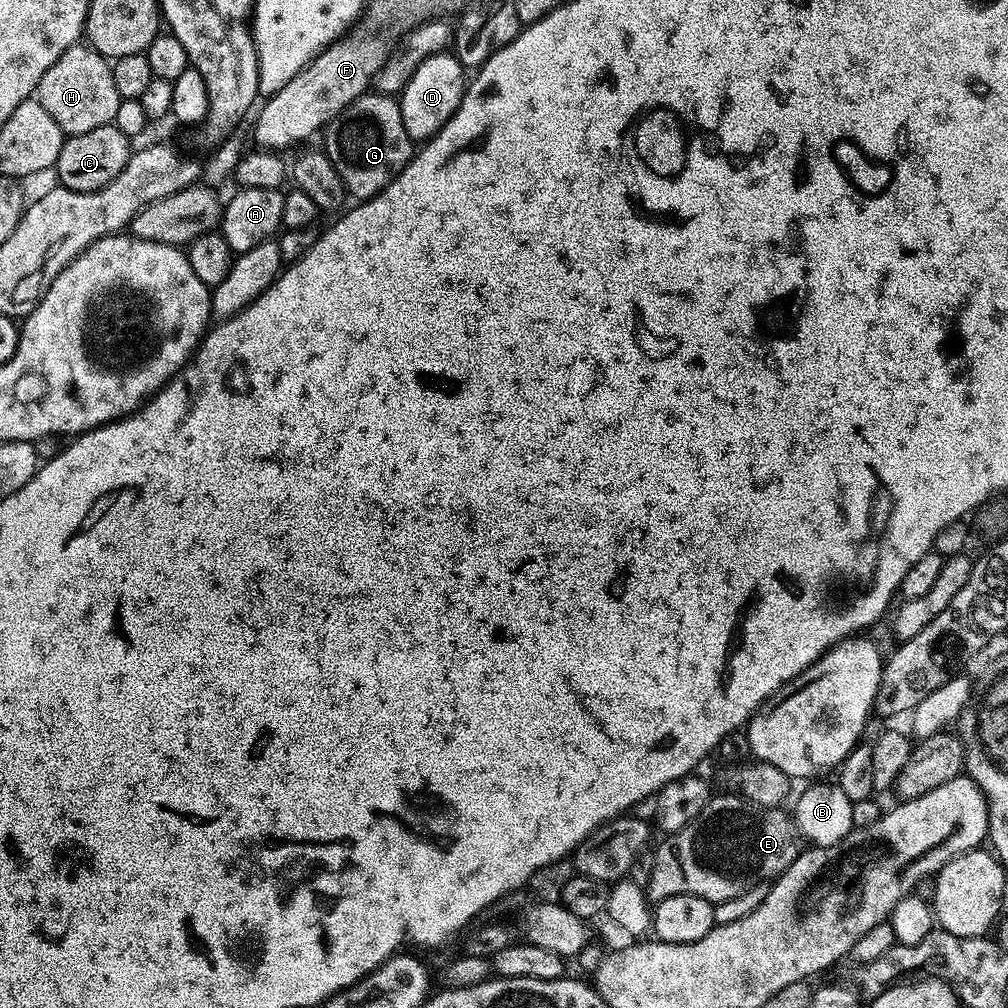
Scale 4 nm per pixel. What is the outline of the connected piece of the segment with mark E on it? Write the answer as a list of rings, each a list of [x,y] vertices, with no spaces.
[[[713,795],[692,825],[665,835],[664,841],[654,848],[656,860],[646,887],[649,901],[659,902],[672,895],[696,895],[713,905],[721,904],[730,898],[738,898],[738,894],[746,894],[746,890],[758,883],[771,881],[796,861],[802,844],[796,841],[798,829],[793,817],[789,813],[787,816],[783,807],[760,807],[739,795],[731,795]]]

